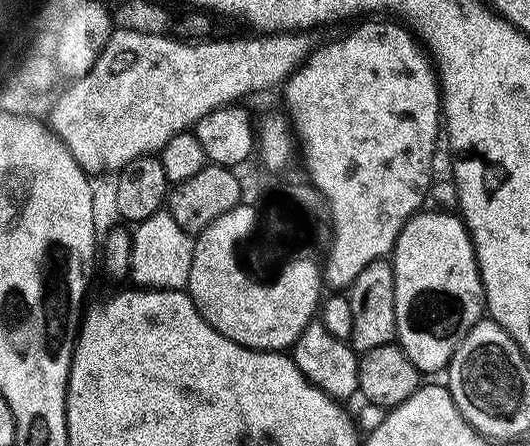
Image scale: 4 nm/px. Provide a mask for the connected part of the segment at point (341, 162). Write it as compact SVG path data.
M375 20L360 21L363 23L356 30L349 31L344 38L339 38L336 42L327 42L324 46L323 43L316 45L306 62L301 63L292 72L281 90L284 100L287 101L285 110L293 123L294 137L301 147L301 162L303 158L308 172L311 173L309 181L322 191L332 210L333 237L327 252L329 260L324 261L323 264L323 275L324 281L329 286L332 285L331 288L335 290L348 289L356 279L358 272L361 272L366 264L375 259L388 257L394 251L396 238L400 234L401 228L426 203L427 189L433 181L432 174L429 176L431 161L435 158L435 145L441 142L441 91L437 70L428 51L420 45L416 35L406 25L400 24L398 21L395 21L396 23L371 21Z

